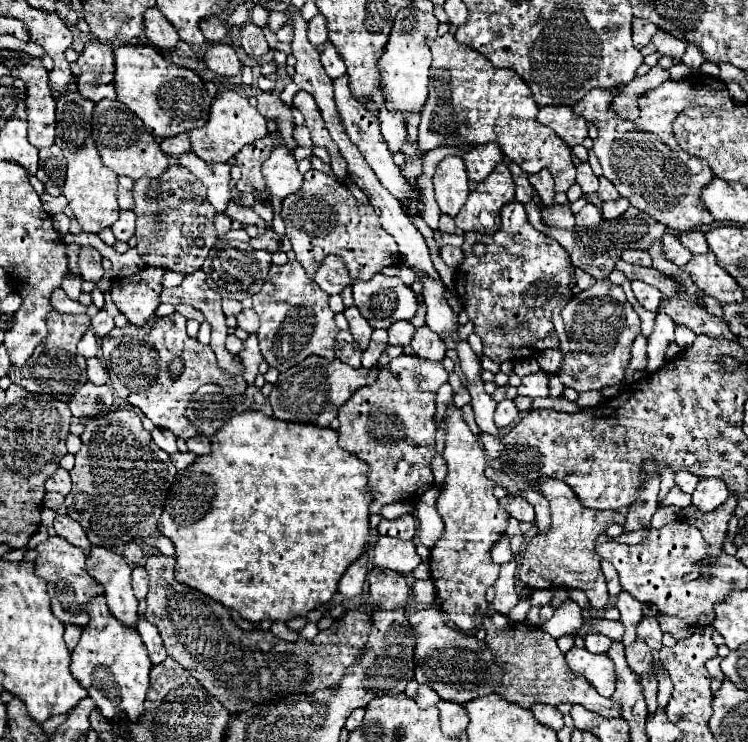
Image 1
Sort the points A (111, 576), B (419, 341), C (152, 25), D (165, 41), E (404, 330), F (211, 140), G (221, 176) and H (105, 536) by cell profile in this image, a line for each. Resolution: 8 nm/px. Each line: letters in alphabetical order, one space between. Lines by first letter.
A
B
C D
E
F
G
H

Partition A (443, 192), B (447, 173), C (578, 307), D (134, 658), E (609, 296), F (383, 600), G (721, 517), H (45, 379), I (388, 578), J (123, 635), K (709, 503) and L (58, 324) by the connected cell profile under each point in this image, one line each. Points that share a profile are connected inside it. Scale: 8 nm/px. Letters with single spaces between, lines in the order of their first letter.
A B
C E
D J
F I
G
H L
K

